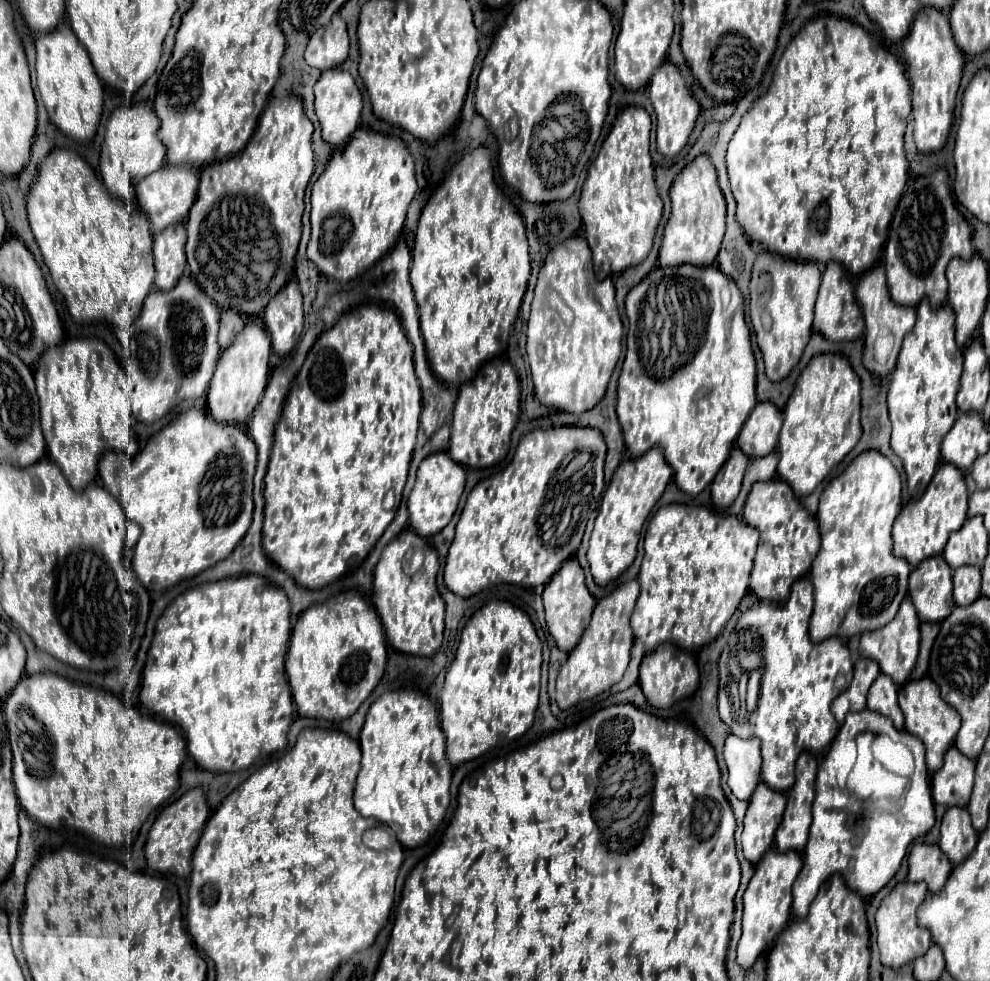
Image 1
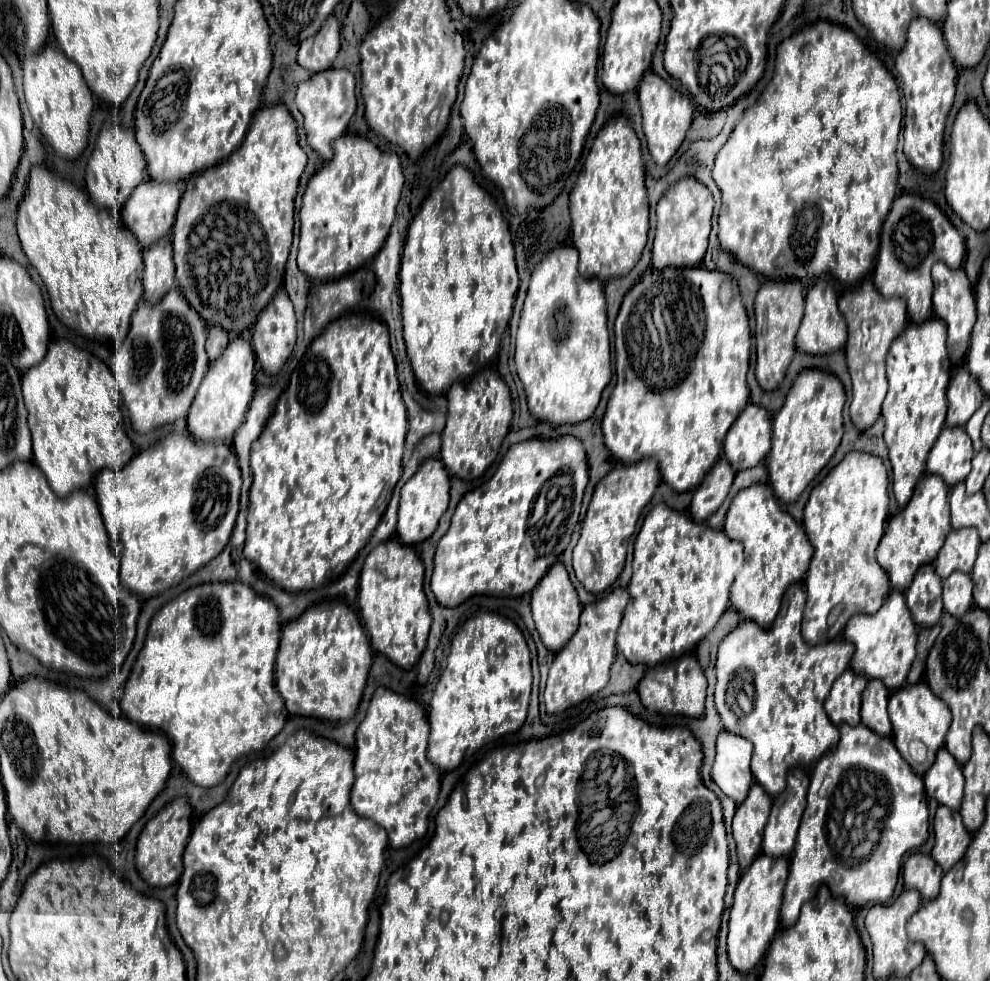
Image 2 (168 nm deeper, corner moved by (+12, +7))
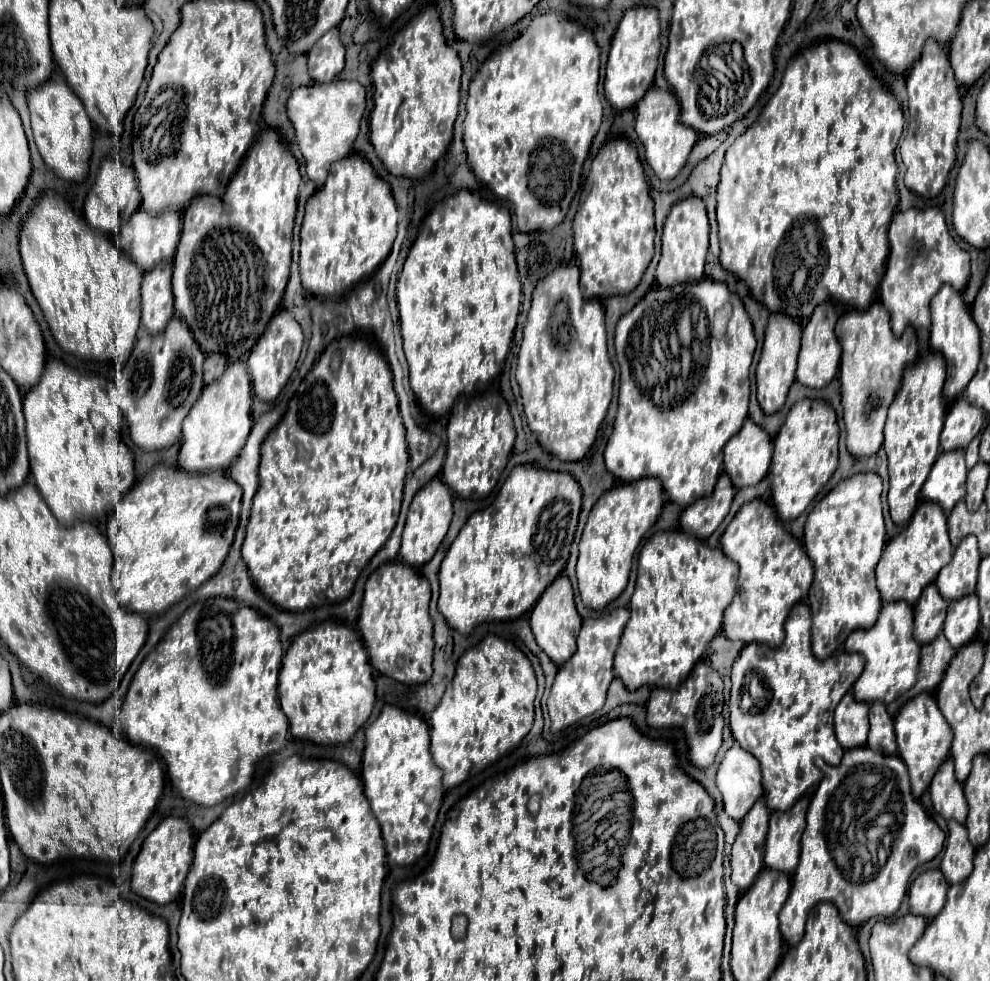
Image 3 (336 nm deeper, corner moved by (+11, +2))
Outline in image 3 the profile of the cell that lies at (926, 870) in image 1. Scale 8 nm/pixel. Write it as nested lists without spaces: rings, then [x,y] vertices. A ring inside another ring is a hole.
[[[927,870],[921,876],[917,876],[909,890],[911,914],[933,920],[945,904],[947,888],[949,888],[949,884],[945,882],[945,878],[939,870]]]

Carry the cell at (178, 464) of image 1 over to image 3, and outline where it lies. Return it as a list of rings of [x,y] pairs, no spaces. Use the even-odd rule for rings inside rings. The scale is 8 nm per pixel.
[[[163,464],[155,466],[139,484],[133,486],[131,492],[125,494],[125,498],[117,506],[115,516],[107,524],[107,538],[109,538],[109,544],[113,548],[113,556],[115,556],[113,586],[117,590],[117,602],[127,612],[135,612],[135,614],[143,614],[143,616],[159,616],[159,614],[165,614],[173,604],[177,604],[185,594],[189,594],[191,590],[199,588],[201,584],[205,584],[205,580],[213,578],[219,572],[221,564],[225,562],[225,556],[229,554],[229,548],[233,544],[235,528],[239,524],[239,510],[241,510],[241,488],[235,482],[231,482],[229,478],[225,478],[223,472],[209,472],[209,474],[201,476],[201,474],[189,474],[189,472],[173,468],[173,466],[163,466]]]

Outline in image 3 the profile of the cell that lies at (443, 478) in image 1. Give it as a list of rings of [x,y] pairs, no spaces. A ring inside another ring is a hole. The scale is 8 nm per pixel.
[[[433,478],[427,486],[423,486],[415,494],[415,498],[409,506],[409,516],[407,516],[407,522],[403,528],[403,538],[401,538],[401,552],[399,552],[401,560],[405,564],[409,564],[411,568],[421,568],[423,564],[427,564],[435,556],[439,544],[443,542],[443,538],[449,530],[451,518],[453,518],[453,496],[439,478]]]

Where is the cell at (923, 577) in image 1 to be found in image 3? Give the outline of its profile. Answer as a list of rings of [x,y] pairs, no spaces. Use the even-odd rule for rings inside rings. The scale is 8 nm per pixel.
[[[929,584],[919,602],[915,604],[915,630],[913,630],[913,638],[923,646],[933,642],[945,622],[945,612],[947,612],[947,602],[941,598],[941,594],[937,592],[935,584]]]

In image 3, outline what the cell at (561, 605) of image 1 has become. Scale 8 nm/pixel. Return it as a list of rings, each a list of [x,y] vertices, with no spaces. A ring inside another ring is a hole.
[[[561,574],[541,596],[541,600],[535,604],[533,612],[531,612],[531,630],[535,636],[535,642],[539,644],[539,648],[557,664],[565,664],[565,660],[569,660],[569,656],[575,654],[577,646],[577,634],[581,630],[581,616],[575,610],[575,600],[573,600],[573,590],[571,590],[571,582],[565,574]]]

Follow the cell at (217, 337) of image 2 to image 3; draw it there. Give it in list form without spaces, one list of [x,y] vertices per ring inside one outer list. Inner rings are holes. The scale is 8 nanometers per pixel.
[[[207,354],[207,358],[205,358],[205,376],[203,376],[205,386],[211,384],[213,380],[219,380],[223,370],[225,370],[225,366],[227,366],[225,356],[221,356],[221,354]]]

